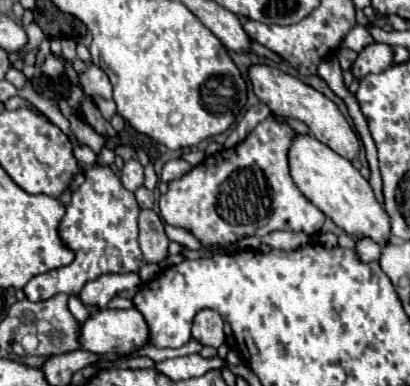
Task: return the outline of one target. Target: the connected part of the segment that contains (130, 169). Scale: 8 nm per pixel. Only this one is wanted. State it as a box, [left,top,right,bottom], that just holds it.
[120,159,144,191]

